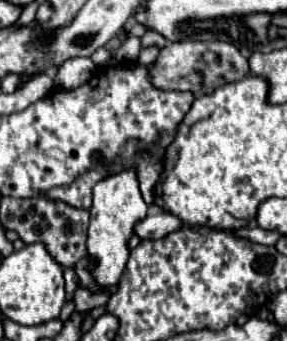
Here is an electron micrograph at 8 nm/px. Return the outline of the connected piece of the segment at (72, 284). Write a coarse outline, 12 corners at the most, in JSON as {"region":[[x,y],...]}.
{"region":[[73,267],[65,269],[66,300],[74,297],[80,281]]}

